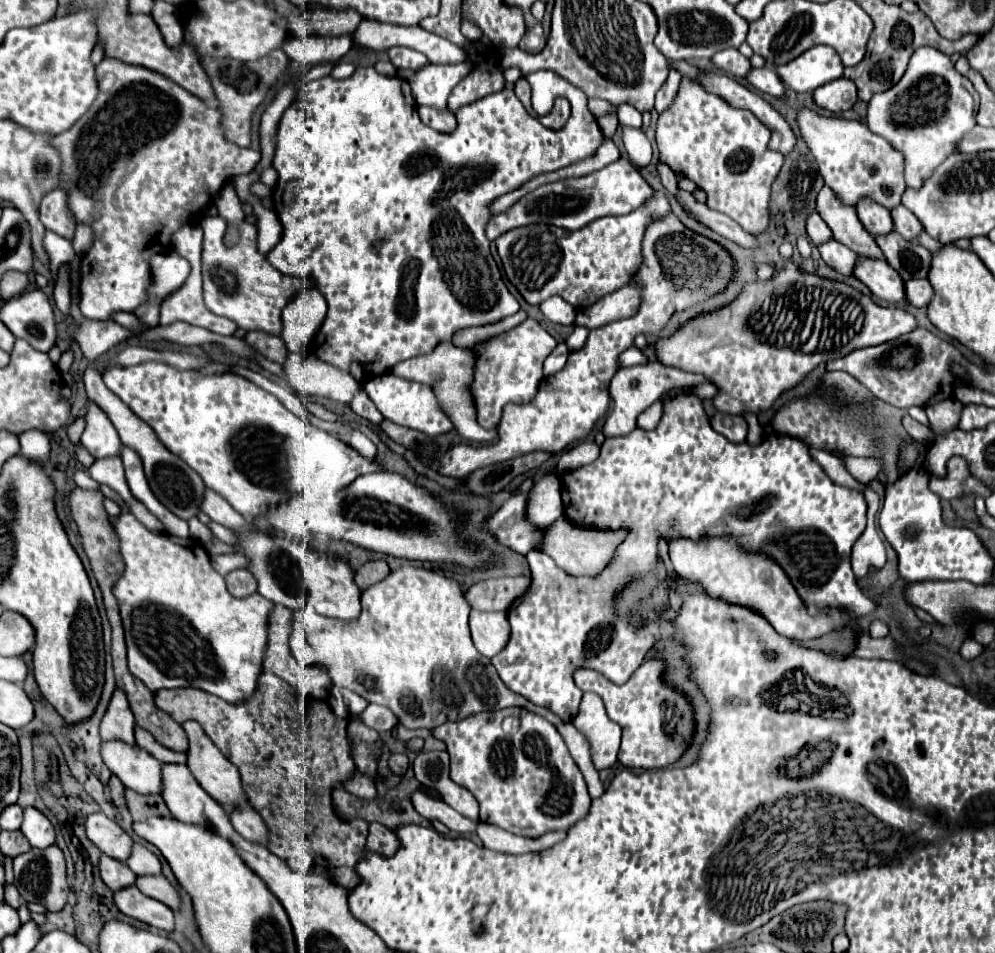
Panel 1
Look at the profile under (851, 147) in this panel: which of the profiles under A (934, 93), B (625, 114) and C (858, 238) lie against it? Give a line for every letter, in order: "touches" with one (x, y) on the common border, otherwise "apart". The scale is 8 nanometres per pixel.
A: touches (892, 145)
B: apart
C: touches (838, 196)

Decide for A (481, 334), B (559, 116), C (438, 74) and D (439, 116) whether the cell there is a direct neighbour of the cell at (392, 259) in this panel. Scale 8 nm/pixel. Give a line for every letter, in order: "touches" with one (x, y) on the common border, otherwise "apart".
A: touches (484, 324)
B: touches (550, 110)
C: touches (411, 92)
D: touches (434, 128)

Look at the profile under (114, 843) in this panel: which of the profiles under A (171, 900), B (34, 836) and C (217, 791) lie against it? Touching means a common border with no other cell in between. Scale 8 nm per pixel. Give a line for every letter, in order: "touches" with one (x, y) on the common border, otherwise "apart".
A: apart
B: apart
C: apart

